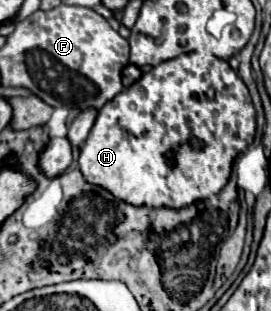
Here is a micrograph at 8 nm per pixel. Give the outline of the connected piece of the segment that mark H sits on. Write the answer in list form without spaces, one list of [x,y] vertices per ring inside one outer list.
[[[190,52],[154,66],[142,74],[138,82],[124,88],[120,94],[116,94],[116,98],[106,102],[80,148],[78,164],[86,182],[108,190],[126,204],[150,208],[184,208],[198,200],[210,198],[226,186],[234,158],[244,150],[244,146],[248,148],[248,144],[252,144],[254,132],[254,106],[246,84],[238,78],[228,62],[214,58],[212,54]]]

